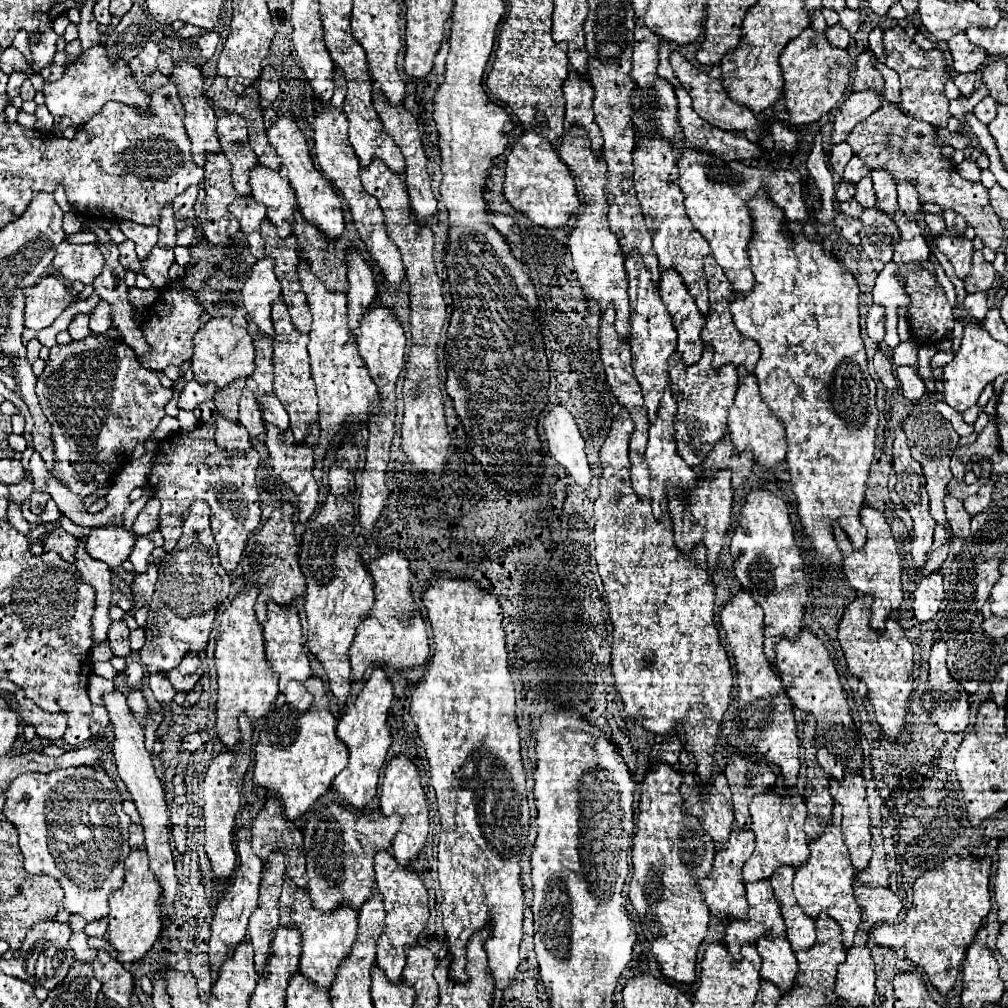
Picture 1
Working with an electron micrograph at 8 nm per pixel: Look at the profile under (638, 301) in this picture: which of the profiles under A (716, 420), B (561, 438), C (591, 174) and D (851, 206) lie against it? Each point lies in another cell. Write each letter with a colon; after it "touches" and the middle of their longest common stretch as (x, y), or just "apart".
A: touches (668, 367)
B: apart
C: touches (628, 297)
D: apart

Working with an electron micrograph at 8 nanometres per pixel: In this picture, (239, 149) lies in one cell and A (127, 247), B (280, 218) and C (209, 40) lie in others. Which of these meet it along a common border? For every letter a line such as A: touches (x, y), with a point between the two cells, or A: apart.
A: apart
B: touches (248, 180)
C: apart

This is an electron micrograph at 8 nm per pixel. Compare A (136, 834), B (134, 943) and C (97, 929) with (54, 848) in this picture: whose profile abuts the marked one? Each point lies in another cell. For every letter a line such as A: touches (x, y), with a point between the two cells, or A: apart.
A: touches (128, 837)
B: touches (121, 884)
C: touches (97, 919)

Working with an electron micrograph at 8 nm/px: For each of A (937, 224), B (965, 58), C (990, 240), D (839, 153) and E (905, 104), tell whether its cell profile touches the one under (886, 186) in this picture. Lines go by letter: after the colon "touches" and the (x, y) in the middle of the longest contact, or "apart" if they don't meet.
A: apart
B: apart
C: touches (887, 173)
D: apart
E: apart

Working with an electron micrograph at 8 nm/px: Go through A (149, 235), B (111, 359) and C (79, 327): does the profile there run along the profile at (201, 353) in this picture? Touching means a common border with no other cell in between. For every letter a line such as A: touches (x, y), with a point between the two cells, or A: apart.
A: apart
B: apart
C: apart

